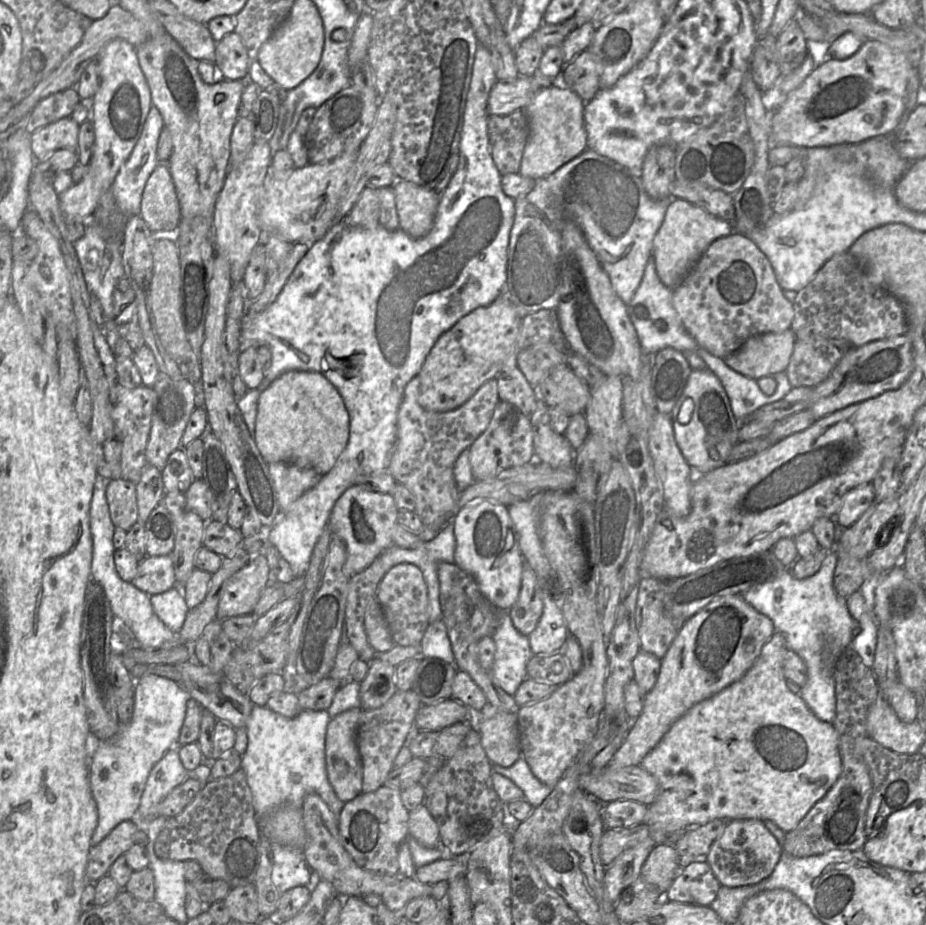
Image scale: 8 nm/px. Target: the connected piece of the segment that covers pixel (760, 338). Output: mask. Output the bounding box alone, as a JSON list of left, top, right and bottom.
[724,328,795,380]

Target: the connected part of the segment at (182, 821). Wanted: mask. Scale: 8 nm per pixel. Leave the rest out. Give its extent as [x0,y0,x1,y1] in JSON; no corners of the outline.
[154,768,261,888]

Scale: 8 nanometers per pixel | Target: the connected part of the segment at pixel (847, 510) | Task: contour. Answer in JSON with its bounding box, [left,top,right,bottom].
[835,483,875,528]

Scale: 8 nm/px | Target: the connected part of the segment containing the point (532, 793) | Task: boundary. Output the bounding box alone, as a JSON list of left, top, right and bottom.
[493,756,553,808]

